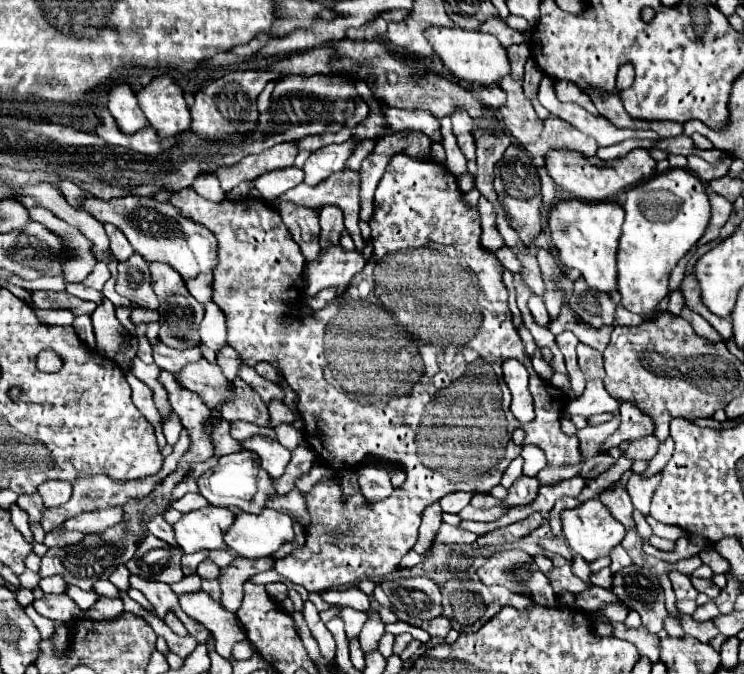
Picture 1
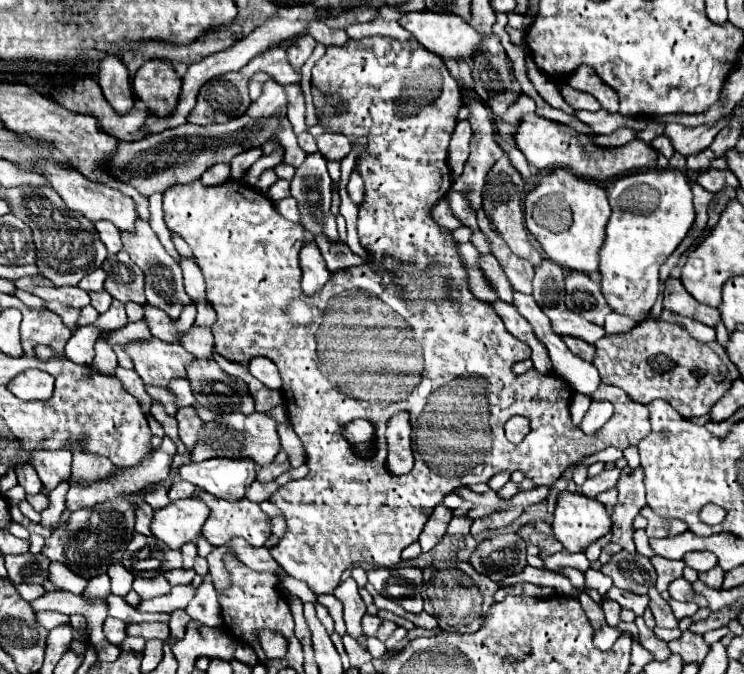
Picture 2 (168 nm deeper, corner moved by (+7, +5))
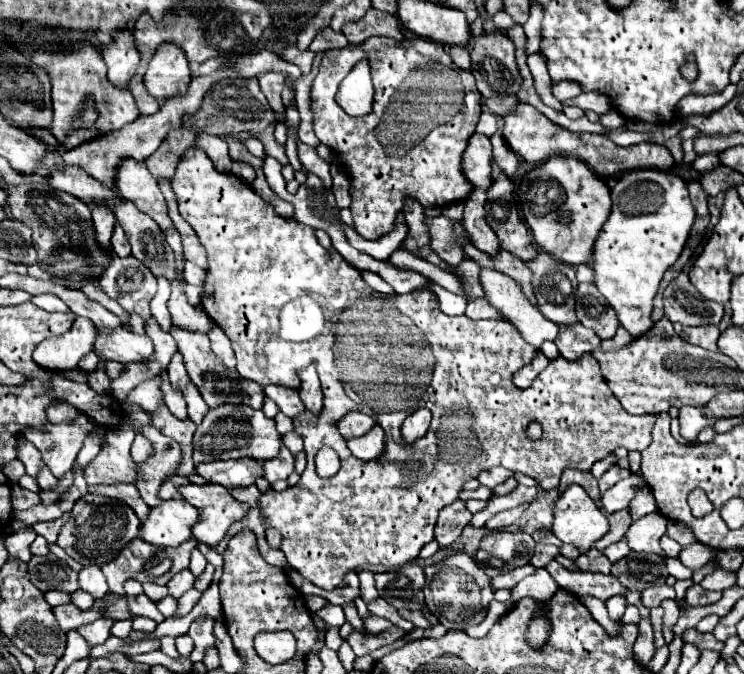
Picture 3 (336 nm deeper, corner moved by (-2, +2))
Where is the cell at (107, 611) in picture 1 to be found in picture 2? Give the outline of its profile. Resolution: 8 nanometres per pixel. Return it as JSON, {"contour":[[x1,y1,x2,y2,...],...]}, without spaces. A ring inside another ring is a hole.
{"contour":[[117,595,107,597,107,613,109,613,109,617,121,619,125,623,143,623,143,621,169,623,169,619,171,619,171,615,165,615,165,613,139,613,123,597,117,597]]}

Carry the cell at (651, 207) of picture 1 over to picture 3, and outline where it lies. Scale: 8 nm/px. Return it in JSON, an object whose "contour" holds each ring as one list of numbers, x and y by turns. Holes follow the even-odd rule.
{"contour":[[632,170,624,172,612,188,612,212,594,242,590,264,596,288,612,304,620,324,632,338,652,328,650,312,658,284,664,272,678,260,694,218,686,182,676,174,664,170]]}

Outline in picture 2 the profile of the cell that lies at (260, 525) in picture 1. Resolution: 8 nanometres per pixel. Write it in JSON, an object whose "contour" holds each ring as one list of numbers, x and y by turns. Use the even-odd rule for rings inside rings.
{"contour":[[199,491,199,497,211,509,211,517,203,525,203,537,211,545,221,547,221,545,229,543,233,537,243,537,251,547,263,547,265,541,269,539,269,535,271,535,271,519,261,511,261,507,257,503,253,503,249,499,243,499,243,501,237,501,237,503,229,503,229,501,211,497,209,493,203,493,203,491]]}

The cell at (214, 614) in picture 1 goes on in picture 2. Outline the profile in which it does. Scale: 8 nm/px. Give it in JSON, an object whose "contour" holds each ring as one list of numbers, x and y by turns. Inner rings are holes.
{"contour":[[175,585,167,597,155,597,149,601,141,601,137,605,139,611,143,613,173,613,175,609,185,609,187,603,195,597,197,587,195,585]]}

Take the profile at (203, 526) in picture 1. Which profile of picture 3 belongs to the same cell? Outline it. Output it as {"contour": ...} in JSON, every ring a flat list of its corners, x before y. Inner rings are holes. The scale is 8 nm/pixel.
{"contour":[[166,500,166,502,160,502,158,506,150,508,150,514,148,518,140,524,140,538,148,544,154,544,154,546,180,546,184,540,192,538,192,524,198,520,196,516,196,508,188,506,186,500]]}

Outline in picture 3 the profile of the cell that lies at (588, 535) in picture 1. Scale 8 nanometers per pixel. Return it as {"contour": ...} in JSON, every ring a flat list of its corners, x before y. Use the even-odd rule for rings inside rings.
{"contour":[[572,484,554,504,554,522,550,530,562,542,574,544,580,552,588,552,608,530,608,520,586,490]]}

